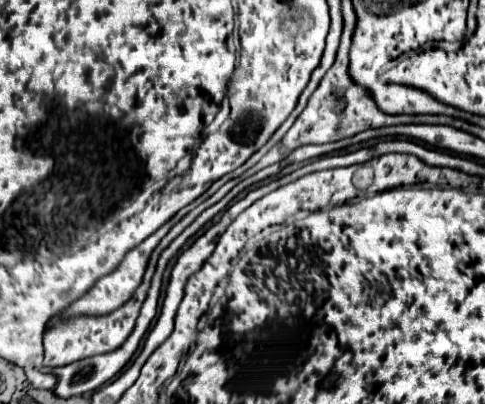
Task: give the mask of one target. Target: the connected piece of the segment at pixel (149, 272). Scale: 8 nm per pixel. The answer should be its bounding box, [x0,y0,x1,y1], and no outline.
[44,253,158,367]

